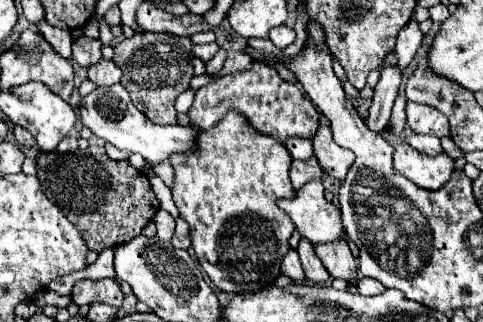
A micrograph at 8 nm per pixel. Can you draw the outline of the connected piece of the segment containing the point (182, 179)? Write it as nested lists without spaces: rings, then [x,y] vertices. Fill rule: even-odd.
[[[227,113],[221,125],[199,133],[197,153],[177,153],[169,161],[175,169],[173,201],[181,217],[189,223],[191,247],[215,287],[227,293],[255,293],[269,287],[281,273],[281,261],[289,251],[289,237],[295,231],[289,215],[277,207],[277,199],[293,199],[295,195],[289,179],[293,159],[285,145],[253,133],[253,129],[241,121],[239,113]]]

